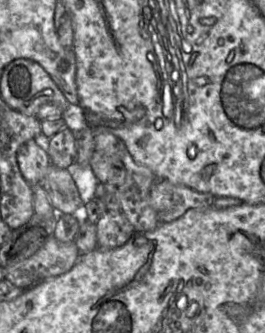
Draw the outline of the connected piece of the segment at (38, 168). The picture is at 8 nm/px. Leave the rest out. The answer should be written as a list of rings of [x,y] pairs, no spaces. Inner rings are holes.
[[[35,139],[21,145],[17,161],[23,177],[30,185],[39,185],[52,165],[47,152]]]

